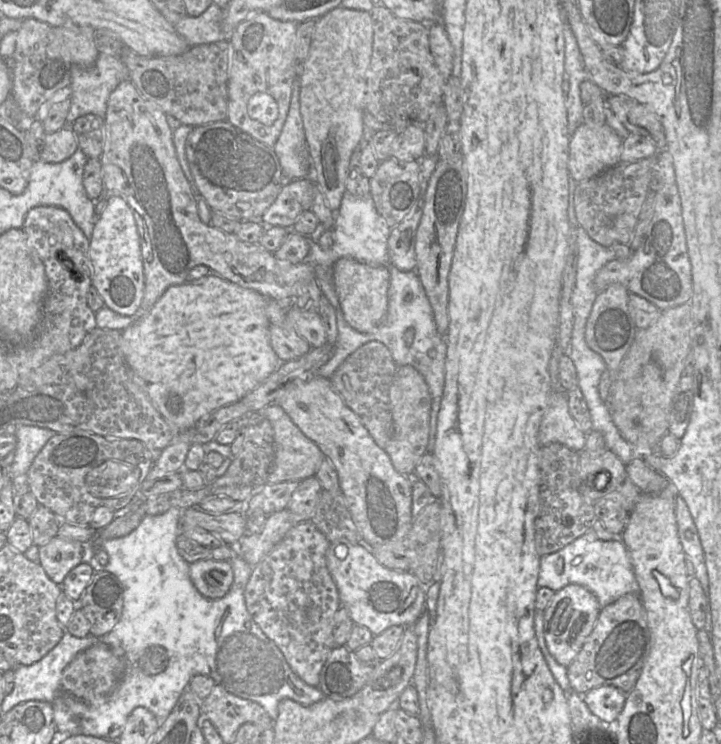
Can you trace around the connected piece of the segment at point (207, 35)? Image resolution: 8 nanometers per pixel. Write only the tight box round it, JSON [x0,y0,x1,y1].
[174,2,228,46]

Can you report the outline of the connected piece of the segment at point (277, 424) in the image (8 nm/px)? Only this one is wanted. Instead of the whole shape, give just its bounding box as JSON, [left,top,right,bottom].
[261,403,324,483]

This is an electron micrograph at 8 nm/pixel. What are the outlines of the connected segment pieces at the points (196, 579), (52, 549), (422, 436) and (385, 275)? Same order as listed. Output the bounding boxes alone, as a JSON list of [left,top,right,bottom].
[[189,560,233,599],[39,537,90,586],[384,365,432,475],[333,257,390,333]]

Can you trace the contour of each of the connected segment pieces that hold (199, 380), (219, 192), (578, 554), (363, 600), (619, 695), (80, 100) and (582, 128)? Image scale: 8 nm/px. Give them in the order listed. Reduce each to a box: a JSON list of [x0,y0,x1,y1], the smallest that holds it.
[[120,273,283,436],[185,120,282,221],[537,529,639,610],[326,538,425,636],[582,685,627,725],[67,53,129,123],[569,123,623,183]]

